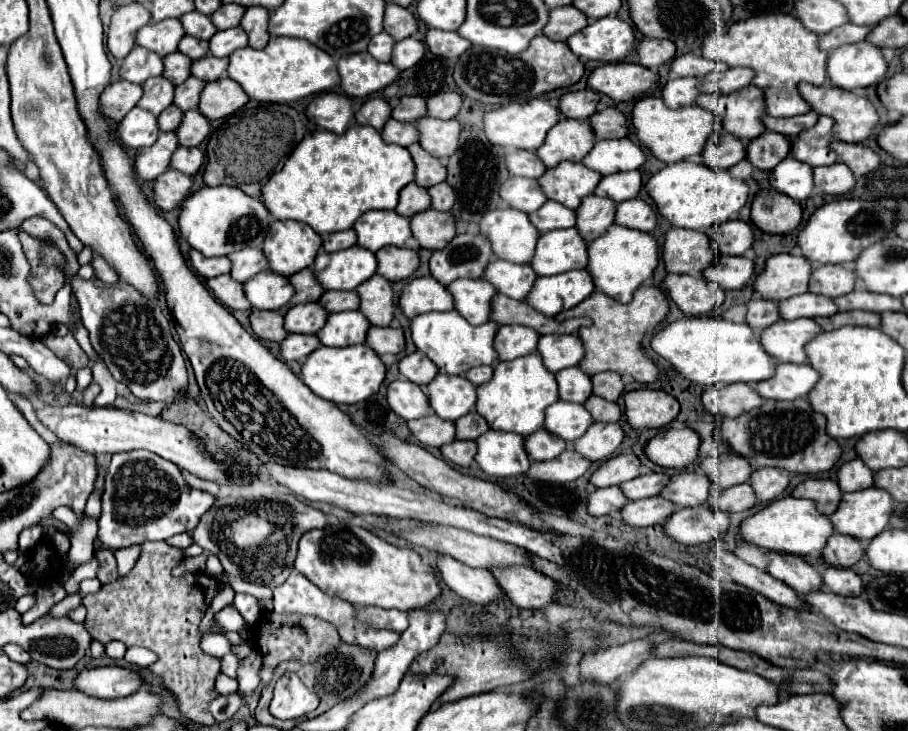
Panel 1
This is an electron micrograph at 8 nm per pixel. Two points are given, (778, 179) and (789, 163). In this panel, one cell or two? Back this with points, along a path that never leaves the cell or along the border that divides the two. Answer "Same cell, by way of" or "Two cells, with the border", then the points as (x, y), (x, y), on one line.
Same cell, by way of (787, 173)

